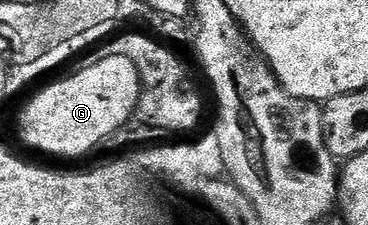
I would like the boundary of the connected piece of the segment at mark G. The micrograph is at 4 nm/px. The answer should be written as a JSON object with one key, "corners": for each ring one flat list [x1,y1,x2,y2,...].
{"corners":[[105,55,97,63,44,87,24,107,20,131,32,147,48,155,76,159,99,148,110,133,126,125,140,100,140,78,134,61,121,55]]}

